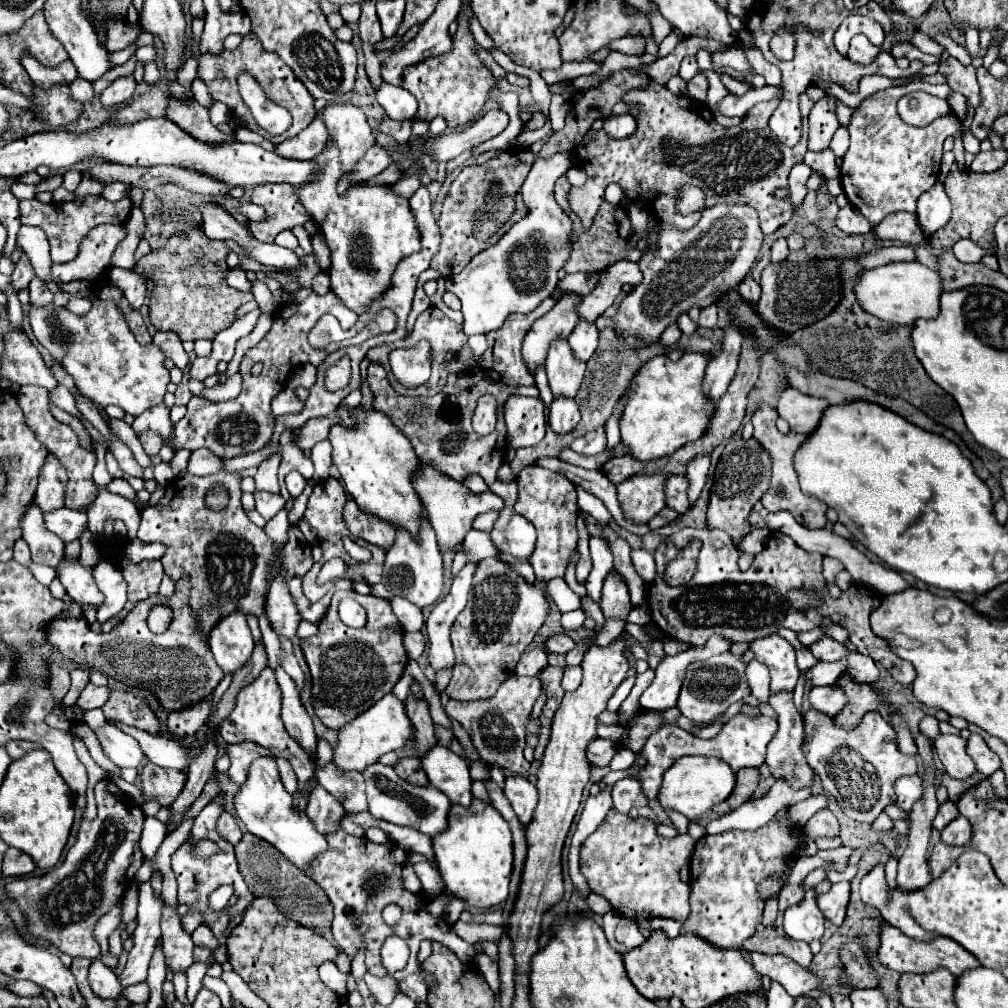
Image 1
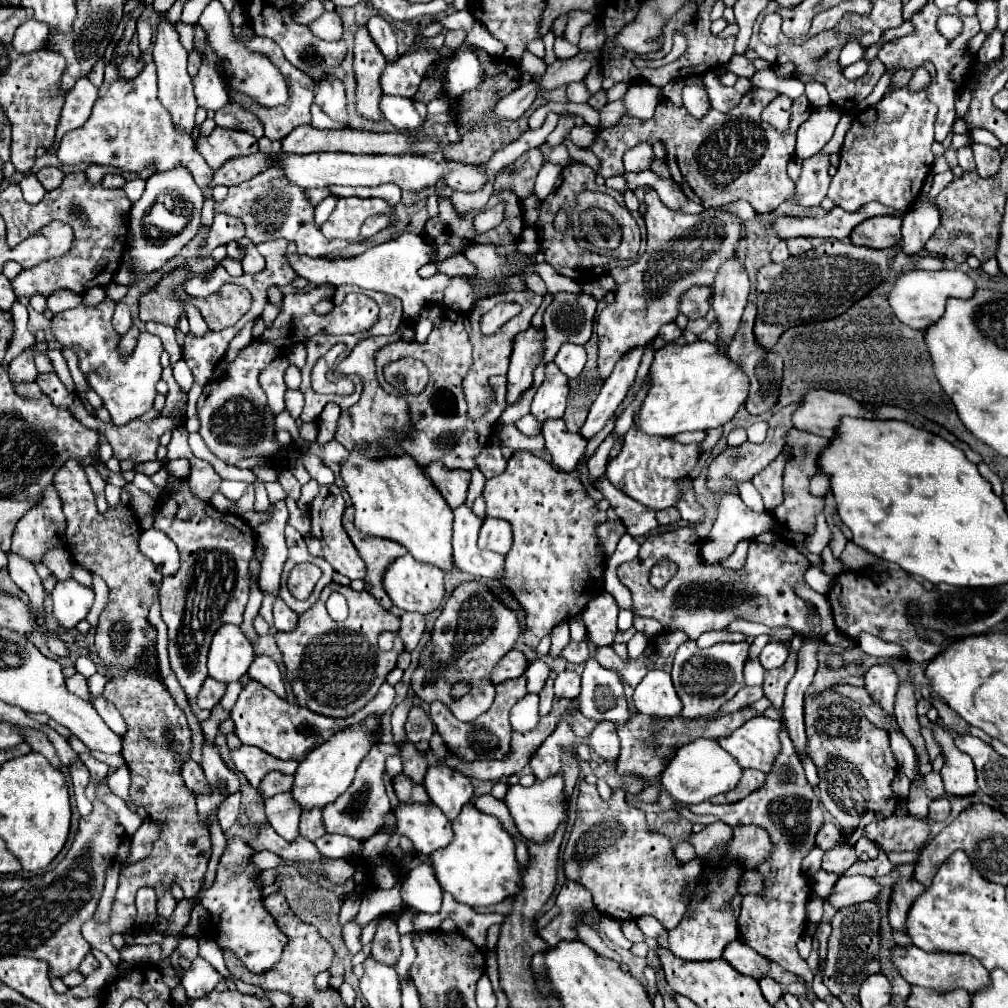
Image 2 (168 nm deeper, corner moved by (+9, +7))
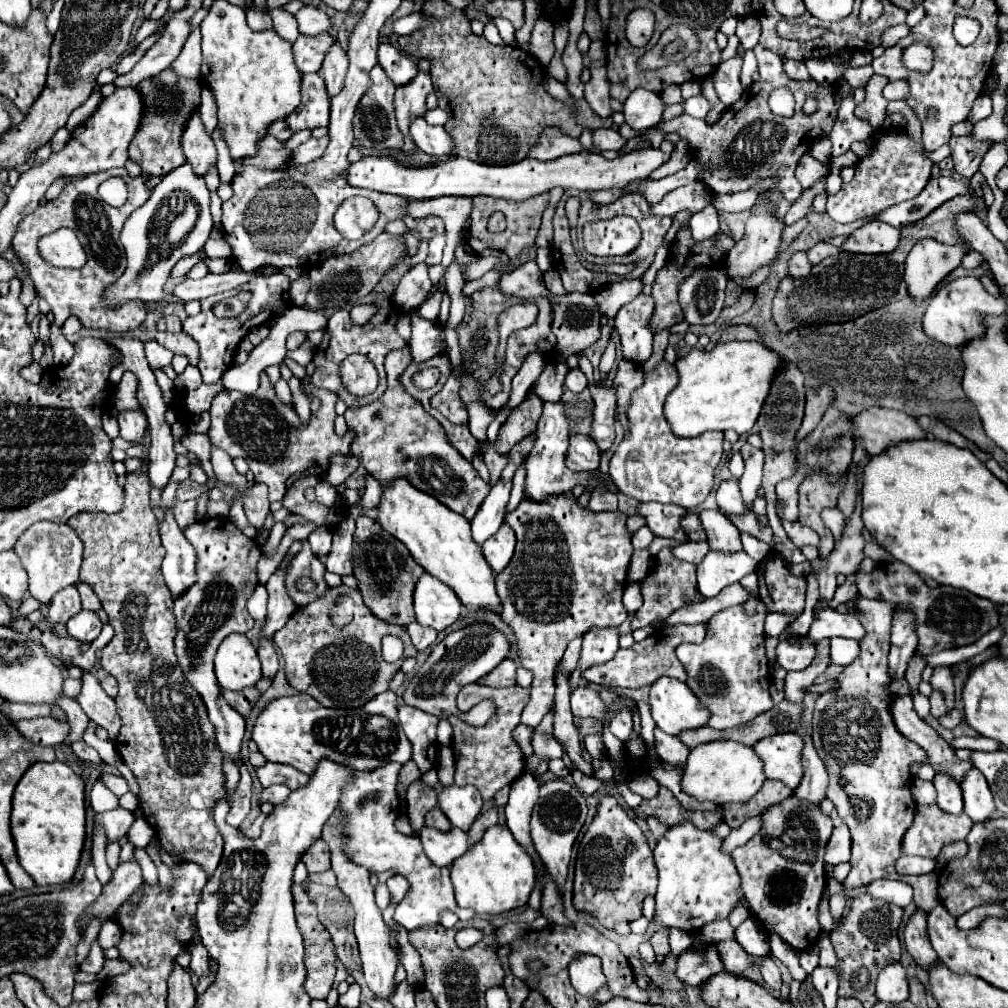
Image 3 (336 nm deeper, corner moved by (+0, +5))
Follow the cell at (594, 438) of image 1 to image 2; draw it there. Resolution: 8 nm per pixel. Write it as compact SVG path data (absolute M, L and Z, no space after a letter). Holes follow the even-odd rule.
M634 348L634 352L628 352L612 370L612 374L606 378L598 398L594 400L590 414L584 422L584 426L580 428L580 436L584 440L590 440L594 434L598 434L604 424L614 416L618 404L624 400L628 388L632 386L634 378L636 378L636 370L640 364L644 348Z

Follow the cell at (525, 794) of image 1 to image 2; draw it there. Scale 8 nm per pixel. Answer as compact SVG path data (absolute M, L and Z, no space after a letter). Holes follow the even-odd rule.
M552 776L550 780L534 782L532 786L522 786L522 784L510 784L508 786L504 804L508 806L510 816L514 818L516 828L524 838L534 840L534 842L542 842L542 840L546 840L548 836L552 836L556 832L560 822L566 820L568 804L562 798L562 788L564 788L562 776Z

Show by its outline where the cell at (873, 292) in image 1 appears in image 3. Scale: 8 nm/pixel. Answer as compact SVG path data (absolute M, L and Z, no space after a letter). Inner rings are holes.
M957 278L949 284L939 286L939 290L929 298L929 308L923 316L923 330L927 336L947 344L947 346L965 346L975 338L985 336L983 318L1005 314L1007 304L991 296L977 278Z

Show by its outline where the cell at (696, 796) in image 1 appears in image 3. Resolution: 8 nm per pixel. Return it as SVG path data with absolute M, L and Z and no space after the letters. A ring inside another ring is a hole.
M717 740L699 744L691 750L683 774L683 788L687 794L699 798L699 800L711 800L715 804L727 804L727 802L747 802L753 798L759 788L765 782L763 772L763 760L755 754L751 746L743 746L735 740Z

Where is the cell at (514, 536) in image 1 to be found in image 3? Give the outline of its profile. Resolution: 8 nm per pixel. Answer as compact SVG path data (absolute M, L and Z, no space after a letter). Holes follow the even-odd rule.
M503 524L499 528L497 534L493 534L485 544L483 544L483 554L485 554L485 560L489 562L489 566L495 570L495 572L501 572L511 556L513 556L513 550L515 550L515 532Z

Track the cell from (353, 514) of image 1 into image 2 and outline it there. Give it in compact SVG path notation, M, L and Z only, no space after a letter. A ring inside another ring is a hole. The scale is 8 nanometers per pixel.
M346 506L344 514L342 514L342 526L348 532L348 536L352 538L354 546L358 548L360 556L364 558L366 566L368 566L368 574L366 574L366 590L372 592L372 596L376 596L376 600L388 610L392 606L390 598L382 592L382 572L386 570L386 564L390 564L390 560L396 560L398 556L406 554L406 548L386 540L386 538L378 538L378 536L364 536L362 532L358 532L358 528L354 526L354 508Z

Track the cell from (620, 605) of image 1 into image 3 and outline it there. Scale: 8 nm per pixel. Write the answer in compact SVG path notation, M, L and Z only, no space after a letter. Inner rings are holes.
M589 630L583 636L579 670L609 662L619 650L619 630Z

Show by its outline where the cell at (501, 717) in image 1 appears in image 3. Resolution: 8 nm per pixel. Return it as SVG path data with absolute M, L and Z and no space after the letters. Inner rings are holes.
M479 684L463 686L463 690L460 690L457 695L457 707L461 712L469 711L481 700L495 700L495 714L481 728L469 726L459 716L451 716L449 722L453 726L453 754L455 754L455 784L457 786L473 784L481 792L481 798L487 802L495 798L497 790L501 790L503 786L509 786L525 772L525 756L513 738L513 730L519 724L527 698L529 698L529 688L521 688L521 686L511 686L511 688L487 688Z

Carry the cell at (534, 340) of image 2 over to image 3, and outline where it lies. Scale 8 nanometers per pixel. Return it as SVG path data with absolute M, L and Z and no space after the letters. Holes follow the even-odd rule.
M527 396L511 412L507 422L501 426L501 430L495 438L495 450L499 454L507 454L517 442L521 442L525 436L535 432L541 410L543 410L543 402L537 396Z

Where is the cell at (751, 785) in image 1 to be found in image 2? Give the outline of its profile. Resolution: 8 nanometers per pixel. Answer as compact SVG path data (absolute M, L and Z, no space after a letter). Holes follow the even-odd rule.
M754 768L742 770L742 778L740 778L738 786L726 794L726 800L728 800L728 802L738 802L738 800L742 800L744 796L748 796L748 794L754 792L756 788L760 788L760 786L764 784L764 780L766 780L766 774L764 774L764 772L758 772L758 770L754 770Z

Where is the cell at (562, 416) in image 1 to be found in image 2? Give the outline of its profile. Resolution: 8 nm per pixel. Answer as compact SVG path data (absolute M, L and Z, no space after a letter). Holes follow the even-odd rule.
M550 418L542 426L546 448L552 454L552 462L562 472L574 472L580 456L586 450L586 442L578 434L570 434L562 418Z

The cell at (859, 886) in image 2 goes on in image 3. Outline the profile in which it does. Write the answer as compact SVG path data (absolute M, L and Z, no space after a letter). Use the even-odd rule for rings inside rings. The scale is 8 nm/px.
M879 880L867 886L873 898L883 898L895 906L905 908L913 901L913 889L900 880Z

